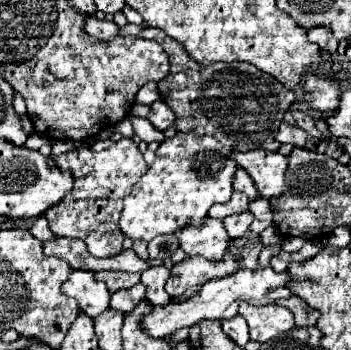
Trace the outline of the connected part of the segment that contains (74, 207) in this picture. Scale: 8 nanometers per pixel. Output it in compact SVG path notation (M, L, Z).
M121 138L119 142L99 140L95 144L79 146L65 154L53 156L53 162L61 172L69 172L75 184L73 190L65 196L65 200L61 200L45 212L51 232L55 236L85 240L93 256L109 256L121 252L121 244L125 238L125 234L119 228L123 198L131 192L133 184L137 184L137 180L149 168L137 144L131 138Z

